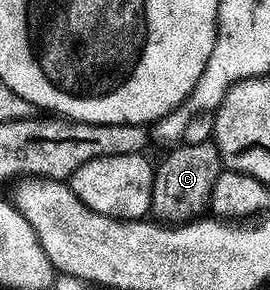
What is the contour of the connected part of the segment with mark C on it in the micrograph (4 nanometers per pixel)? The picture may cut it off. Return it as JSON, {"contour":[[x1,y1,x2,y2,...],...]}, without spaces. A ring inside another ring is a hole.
{"contour":[[214,140,189,145,180,144,172,148,165,161,156,168,152,210,156,216,177,215,182,222,198,218,210,204,213,185,223,170,220,151],[203,210,203,211,202,211]]}

